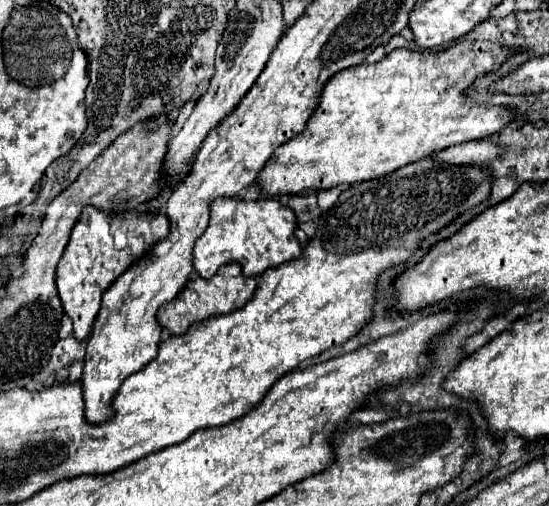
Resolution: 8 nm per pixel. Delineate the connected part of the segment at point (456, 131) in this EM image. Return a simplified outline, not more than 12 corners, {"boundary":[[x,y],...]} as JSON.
{"boundary":[[465,39],[337,73],[263,197],[383,177],[485,139],[511,49]]}

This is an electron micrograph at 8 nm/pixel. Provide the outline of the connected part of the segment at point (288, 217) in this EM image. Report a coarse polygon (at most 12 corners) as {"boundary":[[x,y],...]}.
{"boundary":[[217,197],[195,243],[209,279],[297,259],[295,213],[277,199]]}

